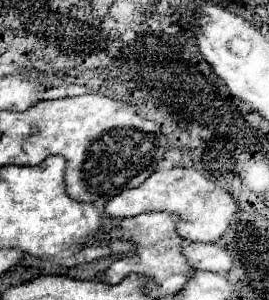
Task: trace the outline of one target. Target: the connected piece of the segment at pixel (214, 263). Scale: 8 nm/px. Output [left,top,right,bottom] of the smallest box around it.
[183,244,233,272]

